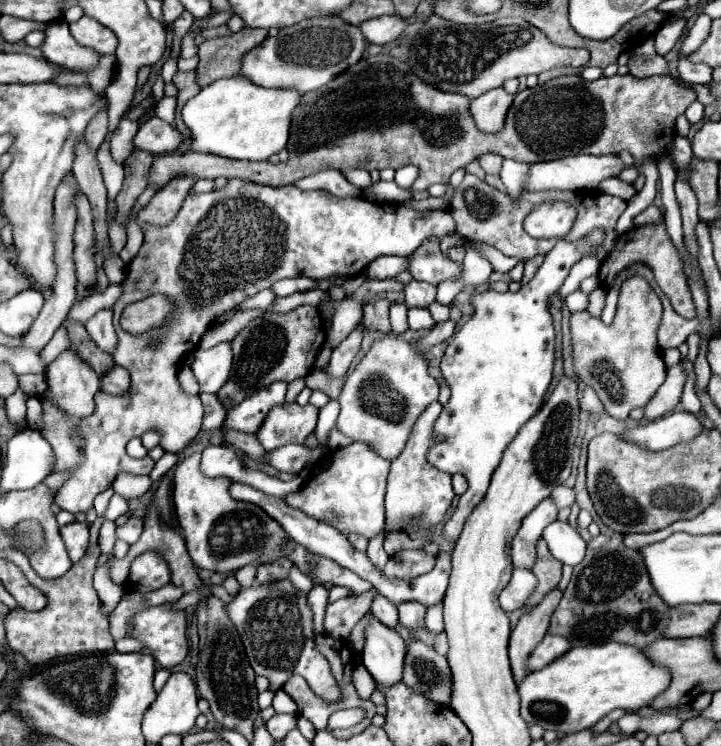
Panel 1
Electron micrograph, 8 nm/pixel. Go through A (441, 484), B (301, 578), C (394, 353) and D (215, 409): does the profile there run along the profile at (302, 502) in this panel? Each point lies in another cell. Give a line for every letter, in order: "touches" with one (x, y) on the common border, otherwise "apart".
A: touches (388, 473)
B: apart
C: touches (373, 448)
D: apart

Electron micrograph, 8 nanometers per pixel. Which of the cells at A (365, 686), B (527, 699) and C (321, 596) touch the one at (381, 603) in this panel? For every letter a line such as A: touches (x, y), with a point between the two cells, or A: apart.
A: apart
B: apart
C: apart

